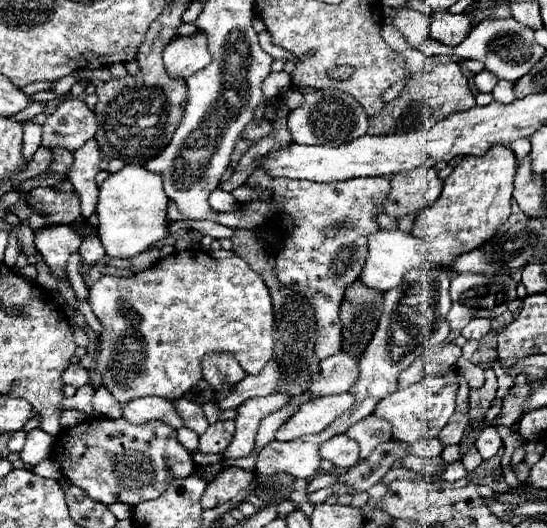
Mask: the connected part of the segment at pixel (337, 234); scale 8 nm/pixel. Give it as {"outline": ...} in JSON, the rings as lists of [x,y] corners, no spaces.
{"outline":[[[255,170],[247,184],[261,186],[265,190],[271,190],[273,196],[265,196],[263,200],[281,202],[285,214],[293,218],[295,228],[291,234],[279,236],[279,250],[275,252],[275,274],[281,280],[283,286],[295,288],[301,294],[307,296],[311,306],[315,308],[317,316],[317,342],[315,342],[315,354],[319,360],[329,358],[341,350],[341,320],[339,320],[339,304],[343,300],[345,288],[357,280],[363,272],[365,256],[367,256],[367,238],[371,232],[377,230],[377,214],[383,212],[383,204],[389,194],[389,180],[387,178],[353,178],[345,182],[309,182],[309,180],[285,180],[285,178],[271,178],[263,170]]]}

